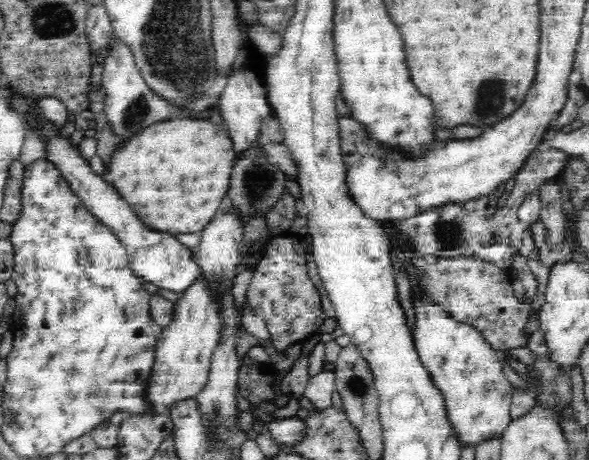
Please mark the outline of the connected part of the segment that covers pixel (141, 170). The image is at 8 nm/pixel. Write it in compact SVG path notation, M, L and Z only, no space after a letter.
M172 117L162 123L153 123L124 141L120 140L108 161L108 175L112 178L111 184L150 230L175 236L180 233L198 233L206 227L210 217L219 208L220 199L228 191L233 155L232 142L223 126L204 118Z

